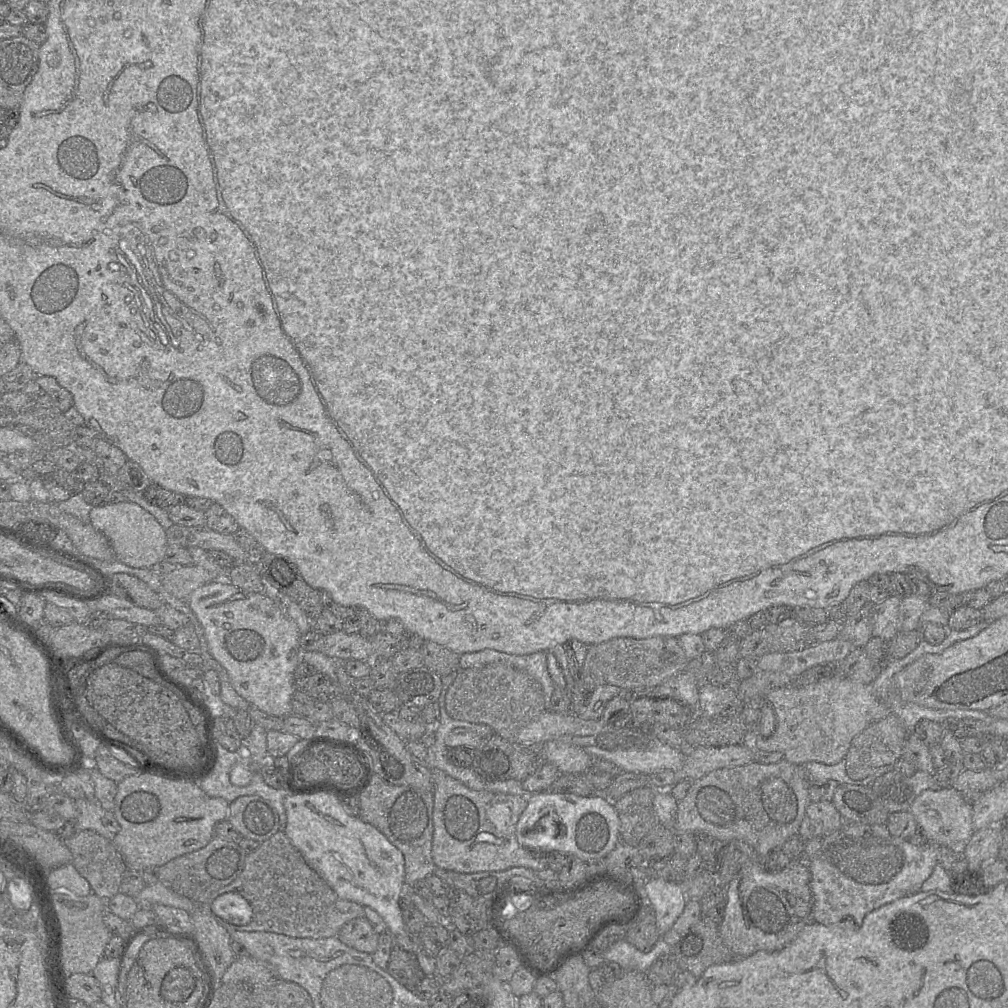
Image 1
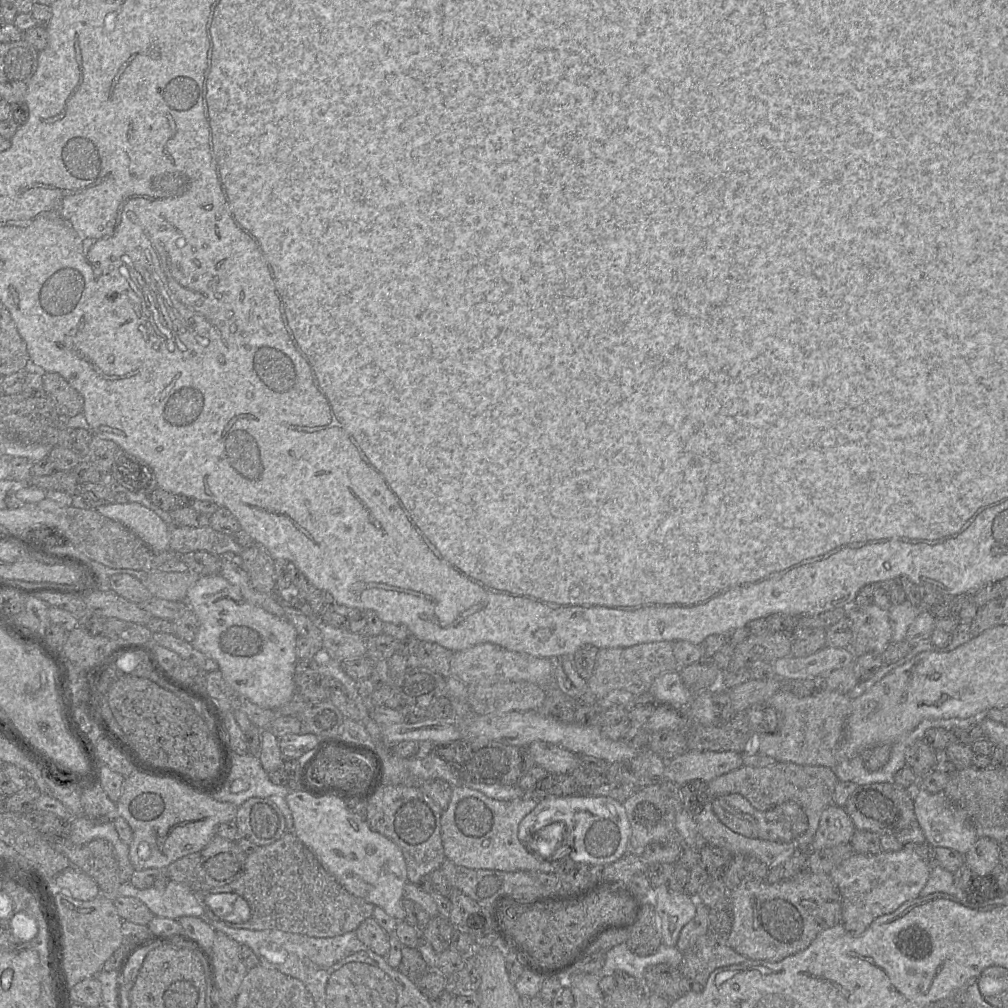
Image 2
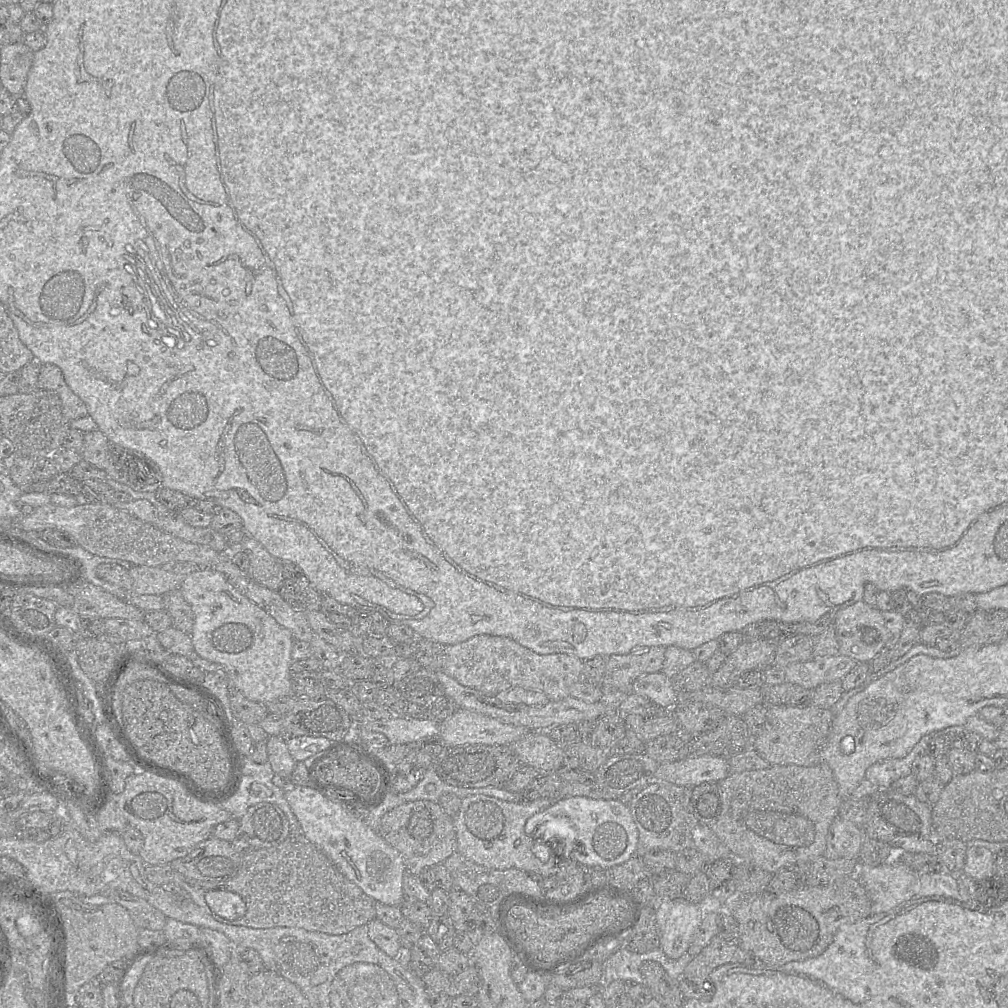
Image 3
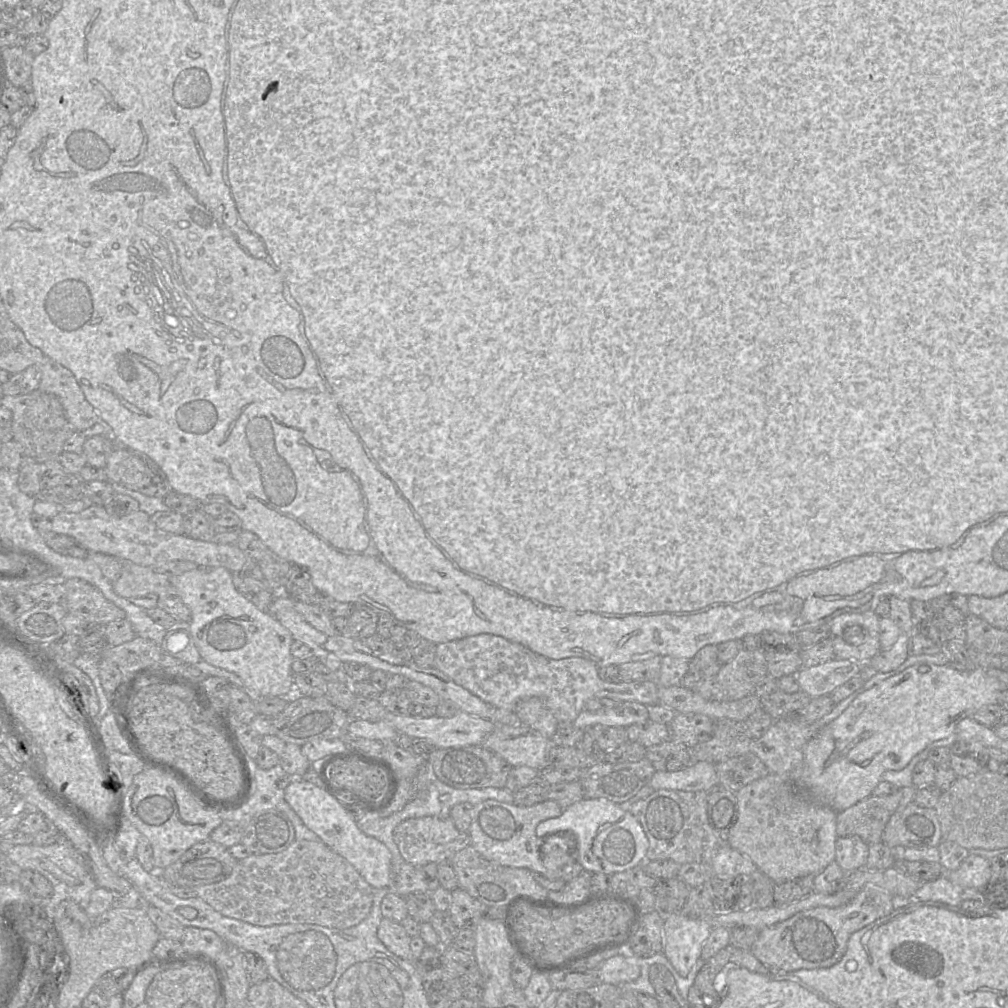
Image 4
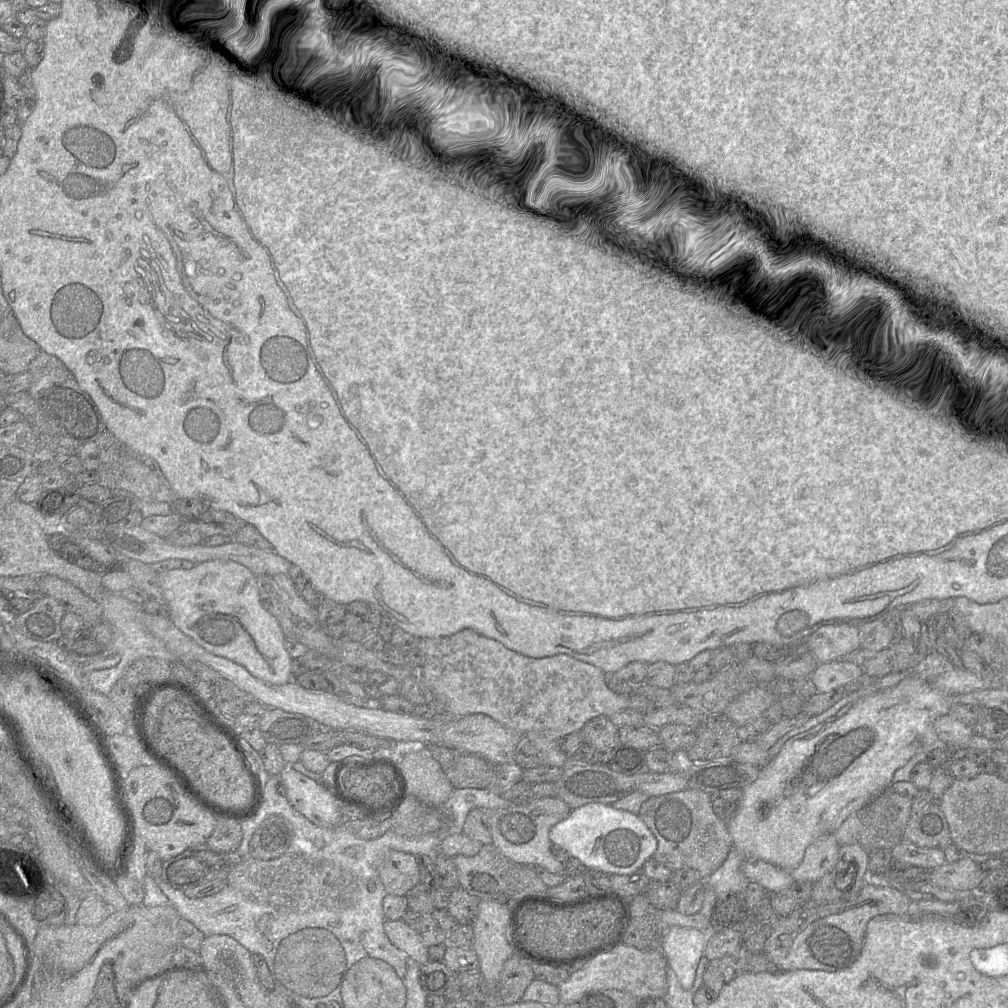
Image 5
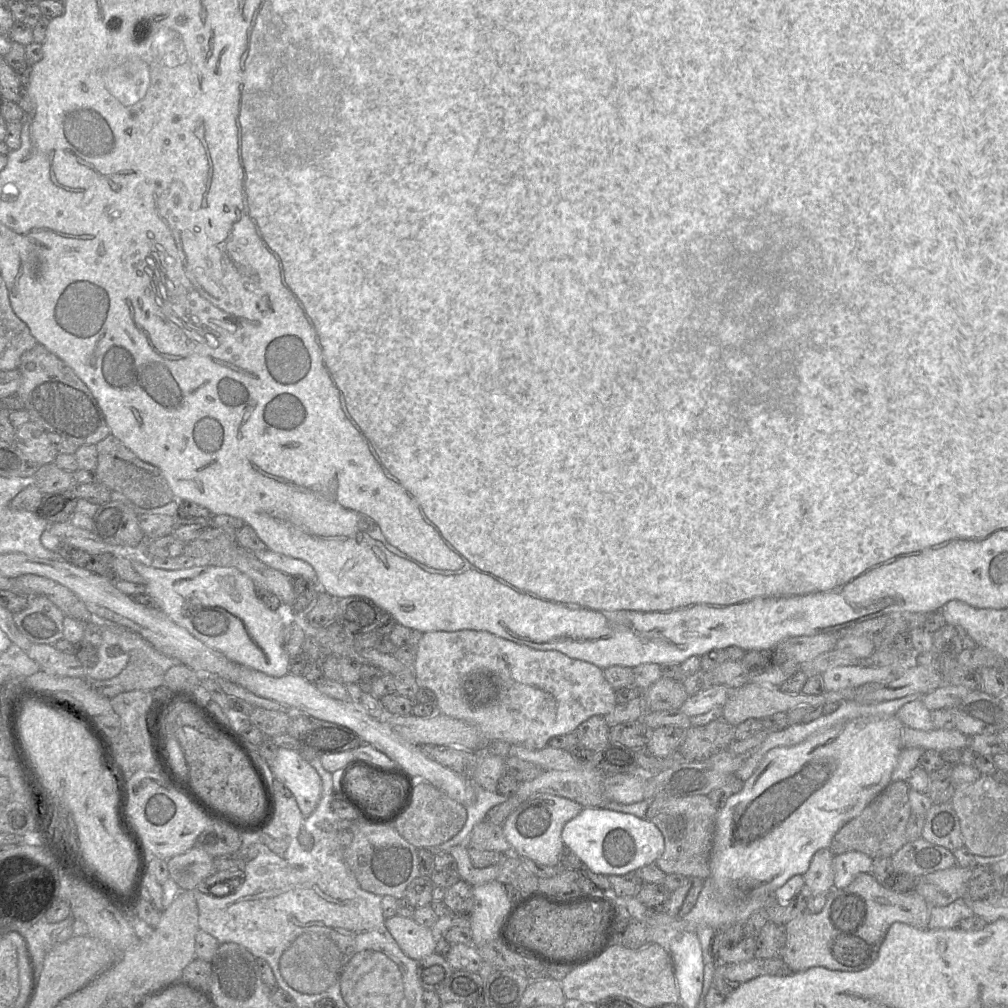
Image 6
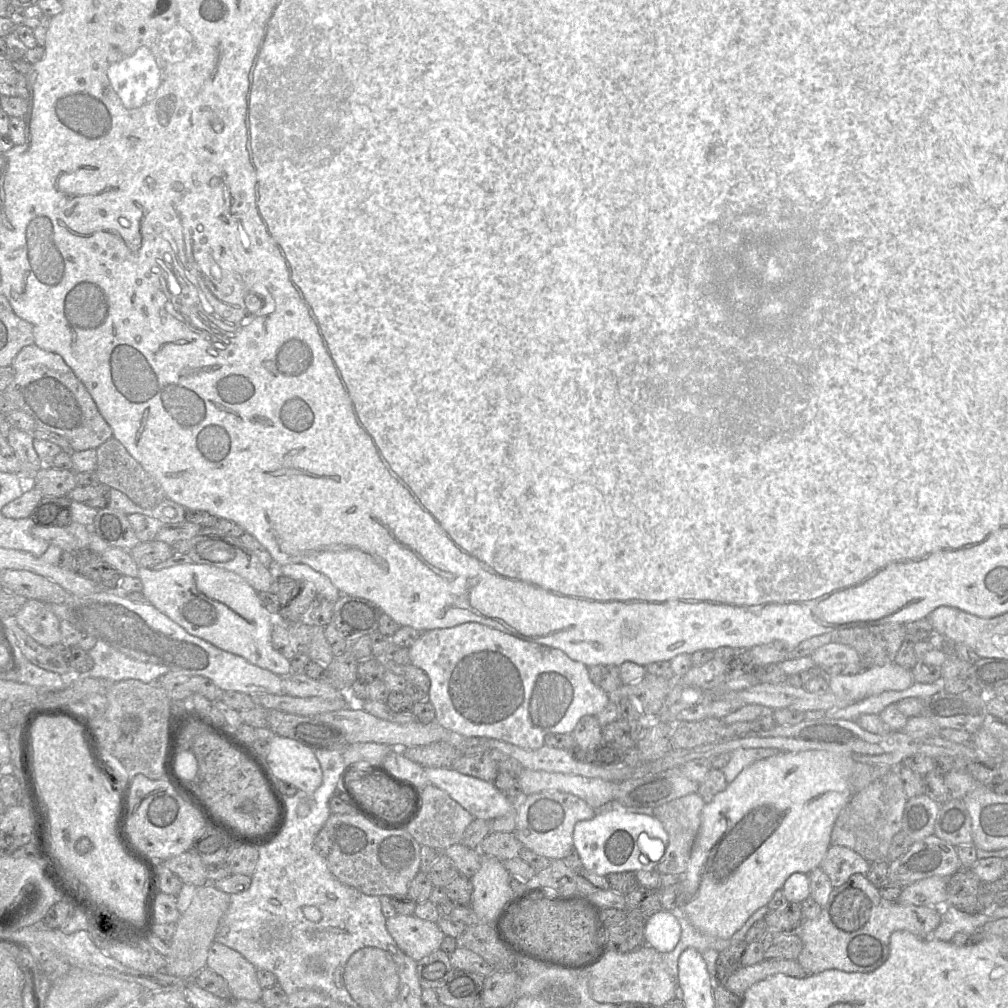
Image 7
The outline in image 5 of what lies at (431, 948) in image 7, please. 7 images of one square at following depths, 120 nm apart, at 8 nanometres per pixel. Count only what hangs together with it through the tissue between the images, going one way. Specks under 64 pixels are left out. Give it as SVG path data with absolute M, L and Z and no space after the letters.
M386 919L384 931L394 946L407 953L420 966L429 961L428 949L422 942L421 933L411 929L403 920Z

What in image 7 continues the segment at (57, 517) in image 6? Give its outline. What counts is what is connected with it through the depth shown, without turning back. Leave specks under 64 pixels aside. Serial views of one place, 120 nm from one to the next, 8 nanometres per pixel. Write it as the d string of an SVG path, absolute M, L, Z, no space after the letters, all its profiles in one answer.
M68 496L43 497L30 518L34 525L68 528L72 523L72 499Z

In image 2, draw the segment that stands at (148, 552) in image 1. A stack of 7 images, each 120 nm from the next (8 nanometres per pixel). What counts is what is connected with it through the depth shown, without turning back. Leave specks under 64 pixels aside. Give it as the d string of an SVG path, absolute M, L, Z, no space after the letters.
M136 502L109 503L95 509L101 515L130 529L153 551L169 550L167 523L142 504Z

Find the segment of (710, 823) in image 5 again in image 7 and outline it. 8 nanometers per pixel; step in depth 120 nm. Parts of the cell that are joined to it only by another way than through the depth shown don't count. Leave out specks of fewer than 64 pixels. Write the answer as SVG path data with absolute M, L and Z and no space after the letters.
M696 792L653 810L653 815L668 833L666 852L656 868L660 874L681 876L686 871L705 804Z

